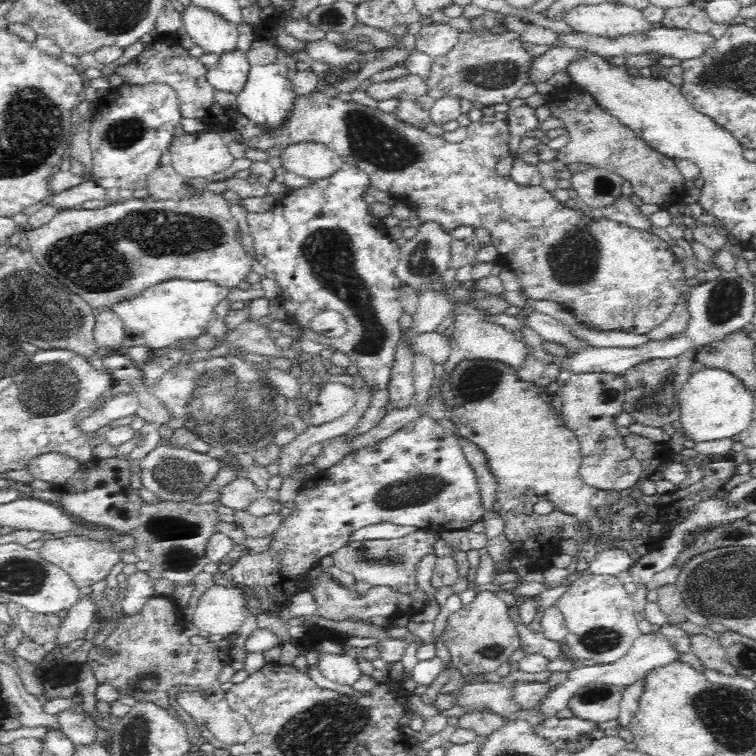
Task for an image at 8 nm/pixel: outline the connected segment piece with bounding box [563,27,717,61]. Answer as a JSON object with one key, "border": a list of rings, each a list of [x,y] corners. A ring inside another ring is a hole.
{"border":[[[664,27],[654,30],[648,38],[620,38],[620,40],[614,40],[614,42],[609,42],[604,38],[592,38],[583,33],[564,35],[563,38],[566,47],[586,49],[590,51],[590,53],[594,53],[594,55],[604,59],[623,54],[641,55],[641,53],[652,51],[660,53],[663,57],[672,57],[684,61],[692,58],[699,58],[708,48],[710,48],[710,46],[717,42],[710,32],[698,33],[691,32],[690,30],[670,30]]]}

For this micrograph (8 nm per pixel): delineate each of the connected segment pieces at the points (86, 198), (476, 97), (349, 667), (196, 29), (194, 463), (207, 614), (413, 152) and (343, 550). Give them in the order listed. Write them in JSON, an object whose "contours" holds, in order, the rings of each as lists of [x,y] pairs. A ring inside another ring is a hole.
{"contours":[[[[88,181],[80,183],[70,190],[53,195],[51,205],[59,211],[78,209],[83,202],[90,202],[90,200],[100,200],[100,202],[106,202],[107,205],[113,205],[114,203],[121,203],[125,199],[119,196],[118,199],[112,201],[108,192],[106,192],[106,188],[100,186],[97,182]]],[[[462,32],[454,50],[448,56],[442,56],[433,62],[432,74],[427,80],[427,94],[432,98],[452,96],[466,98],[472,102],[485,104],[487,111],[494,104],[508,104],[512,102],[520,88],[532,82],[534,72],[534,60],[526,48],[522,33],[490,32],[475,34]]],[[[320,654],[319,670],[330,682],[336,682],[340,686],[354,686],[364,674],[359,667],[359,661],[346,654]]],[[[190,5],[183,14],[183,28],[196,46],[204,49],[204,54],[214,54],[222,58],[238,50],[238,30],[228,22]]],[[[172,444],[158,445],[154,450],[150,451],[143,459],[140,459],[139,467],[142,469],[140,472],[142,484],[146,490],[154,493],[160,502],[168,504],[190,504],[212,483],[216,478],[218,472],[221,470],[219,460],[214,459],[212,455],[206,453],[202,454],[188,449],[176,448]]],[[[224,581],[215,583],[199,598],[193,611],[190,625],[200,631],[204,630],[206,636],[222,638],[240,631],[245,619],[249,616],[247,601],[239,589],[224,586]]],[[[157,38],[152,49],[144,48],[141,54],[123,67],[118,67],[115,73],[124,77],[126,83],[158,83],[170,87],[178,97],[184,119],[202,119],[204,112],[208,112],[210,116],[206,116],[206,120],[210,120],[216,114],[226,111],[226,116],[232,118],[236,131],[244,138],[246,148],[266,151],[275,146],[283,150],[288,146],[310,142],[327,146],[348,165],[363,170],[370,177],[371,186],[388,192],[395,202],[410,207],[418,221],[418,227],[434,223],[448,233],[460,226],[488,230],[491,244],[508,260],[509,270],[518,274],[523,295],[536,300],[558,302],[584,328],[598,332],[620,331],[646,336],[653,328],[668,320],[678,296],[688,290],[683,265],[676,260],[669,244],[651,230],[638,230],[600,217],[594,221],[578,209],[570,209],[558,202],[541,185],[522,186],[510,177],[497,173],[498,160],[512,154],[512,133],[507,120],[496,120],[492,124],[472,122],[467,127],[466,139],[452,144],[442,137],[431,136],[424,130],[404,124],[397,120],[396,114],[366,107],[353,100],[330,97],[320,88],[295,100],[288,122],[282,130],[278,130],[276,134],[263,134],[262,130],[240,112],[218,107],[214,101],[214,87],[206,79],[207,70],[198,59],[189,57],[188,51],[176,40]]],[[[418,529],[403,538],[349,540],[346,545],[334,550],[330,556],[334,559],[334,566],[352,574],[356,581],[368,582],[372,587],[386,586],[394,593],[411,595],[419,589],[416,583],[418,564],[422,562],[422,558],[434,554],[434,545],[438,539],[438,534],[428,534],[426,530]]]]}

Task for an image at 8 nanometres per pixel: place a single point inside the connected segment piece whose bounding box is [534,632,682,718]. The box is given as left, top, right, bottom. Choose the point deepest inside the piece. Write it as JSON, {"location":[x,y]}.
{"location":[649,652]}

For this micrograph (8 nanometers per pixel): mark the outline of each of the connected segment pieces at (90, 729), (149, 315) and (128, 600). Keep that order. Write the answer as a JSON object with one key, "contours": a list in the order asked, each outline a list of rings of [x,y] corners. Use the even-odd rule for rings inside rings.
{"contours":[[[[70,710],[57,714],[61,724],[61,731],[75,744],[80,746],[96,746],[96,732],[99,727],[92,719],[86,719],[82,713],[72,713]]],[[[174,280],[148,289],[140,298],[117,304],[113,311],[126,328],[136,330],[152,350],[167,348],[178,340],[192,340],[207,332],[214,309],[226,299],[228,289],[212,282]]],[[[137,571],[128,577],[120,598],[125,615],[139,614],[150,596],[154,596],[152,580],[146,571]]]]}

